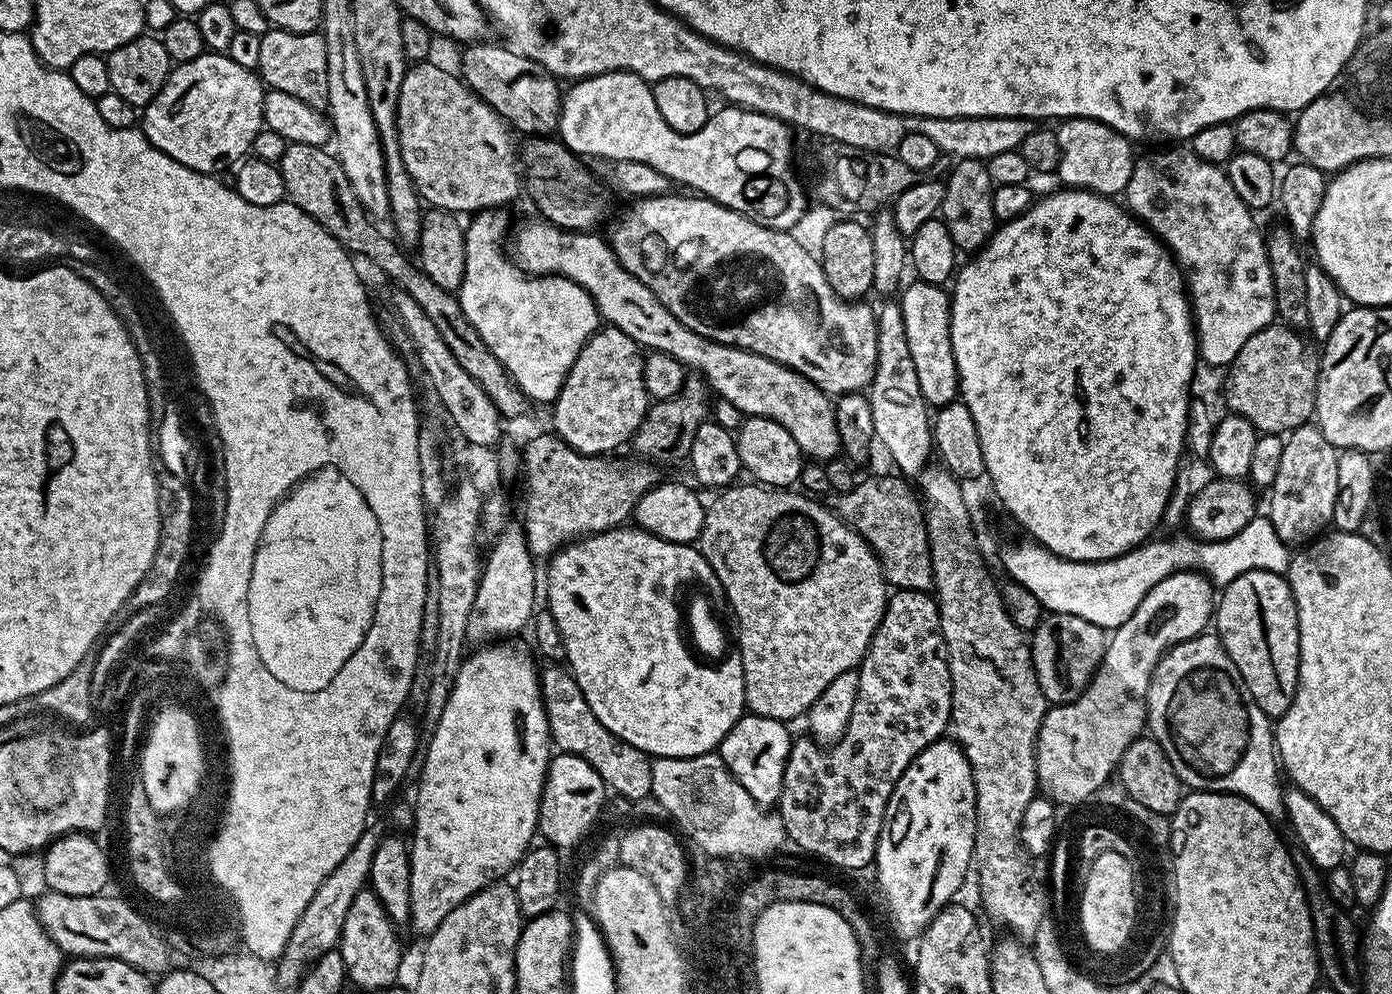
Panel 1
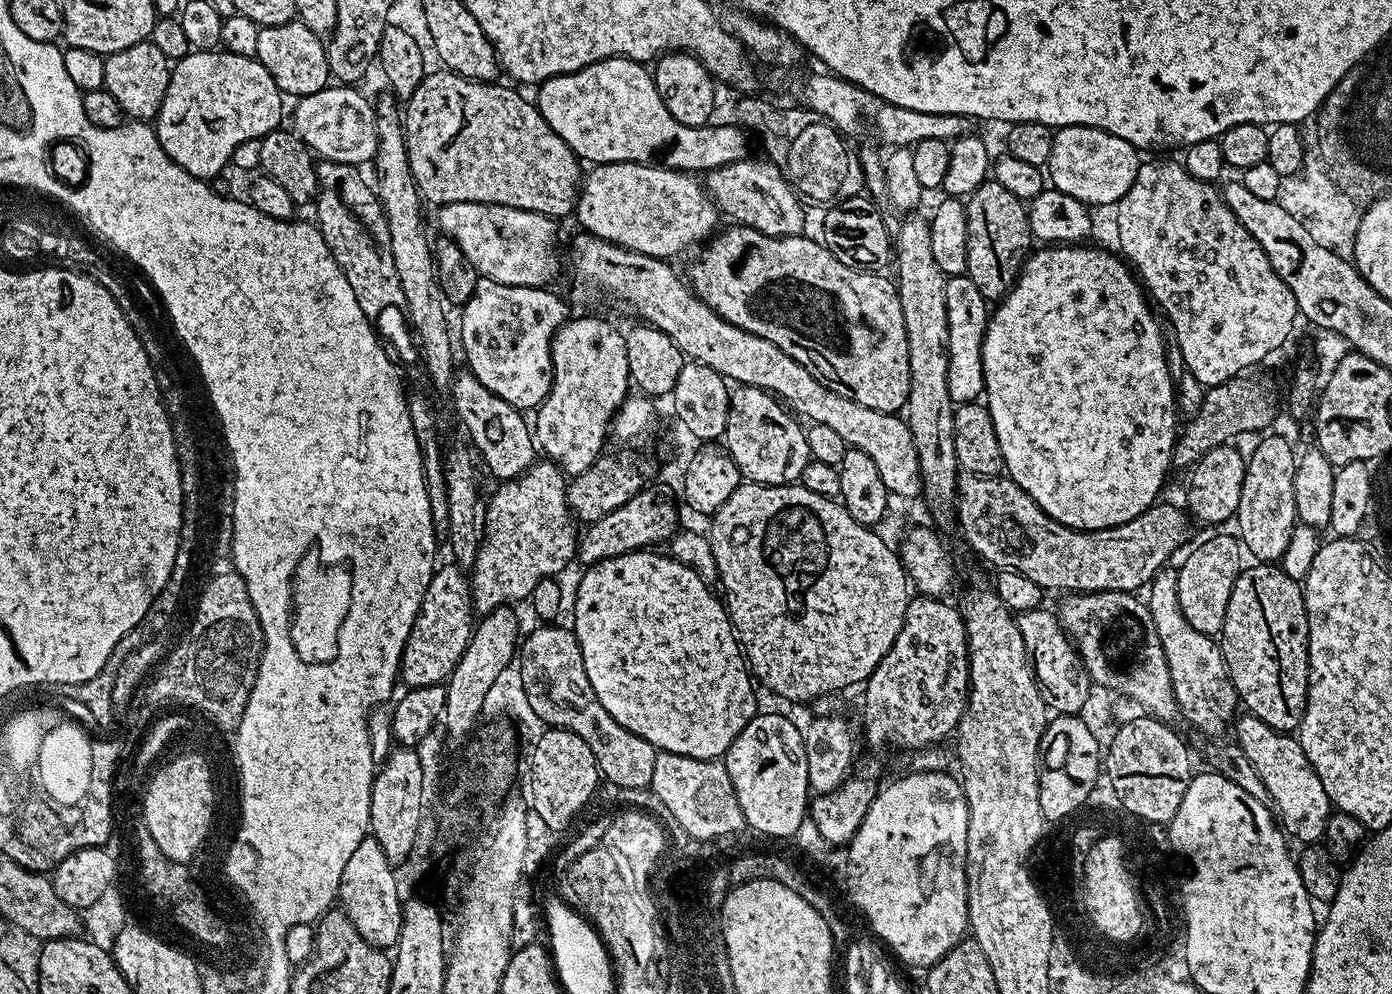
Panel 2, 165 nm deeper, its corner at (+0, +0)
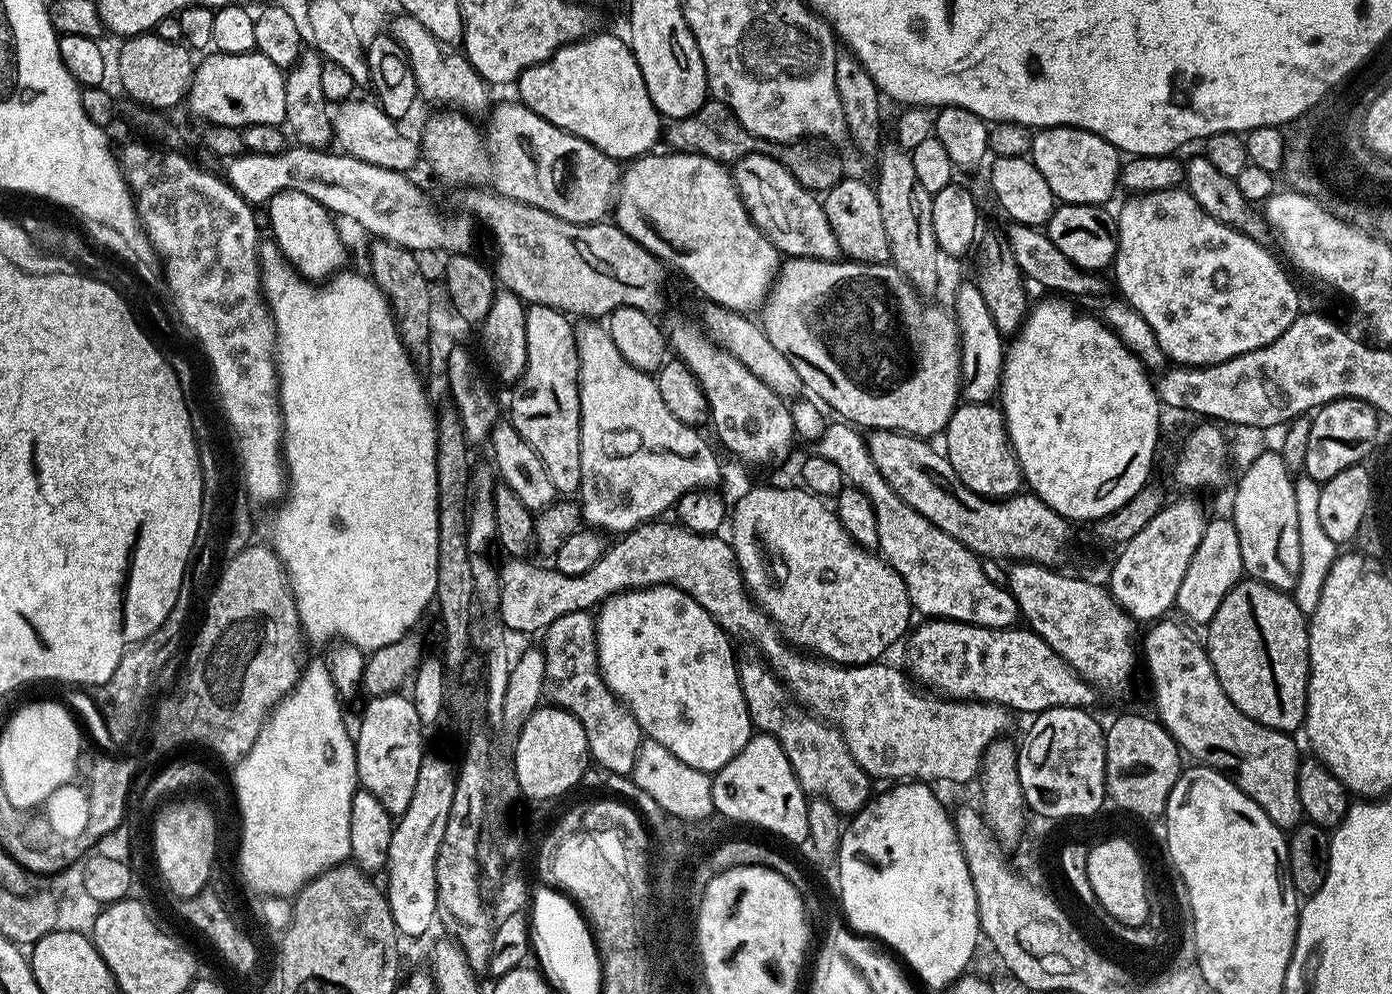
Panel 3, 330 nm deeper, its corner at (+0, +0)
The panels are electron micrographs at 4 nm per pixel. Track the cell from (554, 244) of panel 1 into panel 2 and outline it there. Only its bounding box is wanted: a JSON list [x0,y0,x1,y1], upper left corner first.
[443,202,562,288]

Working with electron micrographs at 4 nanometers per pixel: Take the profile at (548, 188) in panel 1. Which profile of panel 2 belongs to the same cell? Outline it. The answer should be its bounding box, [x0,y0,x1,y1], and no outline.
[574,164,718,258]

